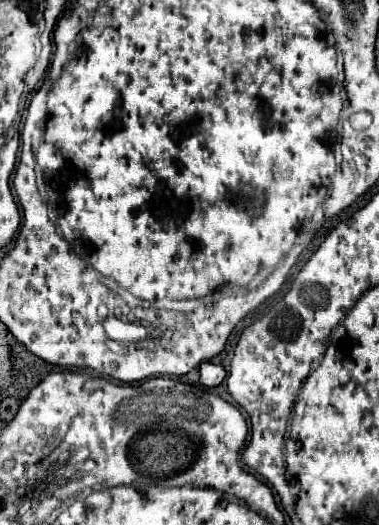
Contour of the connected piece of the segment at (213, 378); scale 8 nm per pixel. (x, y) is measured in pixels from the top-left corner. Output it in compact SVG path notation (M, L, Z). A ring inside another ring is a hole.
M205 361L205 363L201 363L199 375L201 375L201 383L203 385L217 387L225 379L225 369L223 369L223 365L215 365L215 363Z

